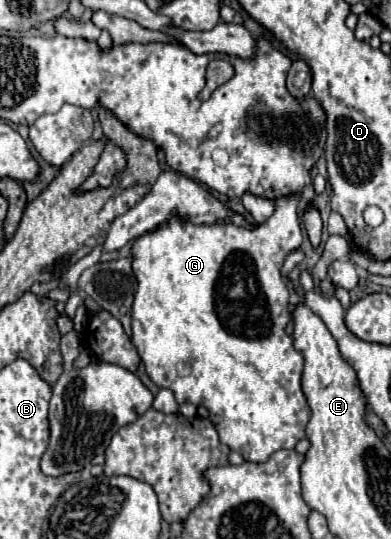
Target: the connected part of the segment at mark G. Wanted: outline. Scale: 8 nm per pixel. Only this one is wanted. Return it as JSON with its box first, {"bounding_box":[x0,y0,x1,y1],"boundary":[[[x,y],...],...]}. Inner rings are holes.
{"bounding_box":[131,192,311,462],"boundary":[[[301,192],[291,194],[289,198],[279,198],[275,200],[275,211],[271,214],[271,218],[257,226],[253,232],[249,228],[239,228],[235,224],[211,224],[211,226],[193,226],[187,220],[179,220],[173,218],[171,222],[167,222],[165,226],[159,226],[153,232],[143,234],[131,248],[133,254],[133,270],[137,276],[137,294],[133,300],[133,312],[131,312],[131,328],[133,328],[133,344],[145,364],[145,370],[149,374],[149,378],[159,386],[159,388],[169,388],[175,394],[175,400],[179,404],[183,402],[191,402],[195,406],[205,406],[209,410],[209,420],[213,422],[219,440],[223,444],[227,444],[233,452],[239,452],[247,462],[265,462],[269,460],[269,456],[277,450],[283,448],[295,448],[295,444],[299,440],[305,438],[305,426],[309,422],[311,410],[309,404],[301,392],[301,372],[303,372],[303,356],[301,352],[293,346],[293,336],[285,332],[285,326],[289,322],[289,312],[287,312],[287,304],[289,304],[289,288],[287,288],[287,280],[281,276],[281,266],[283,260],[287,258],[289,252],[297,250],[303,242],[301,236],[301,228],[299,228],[299,220],[297,220],[297,204],[301,200]]]}

